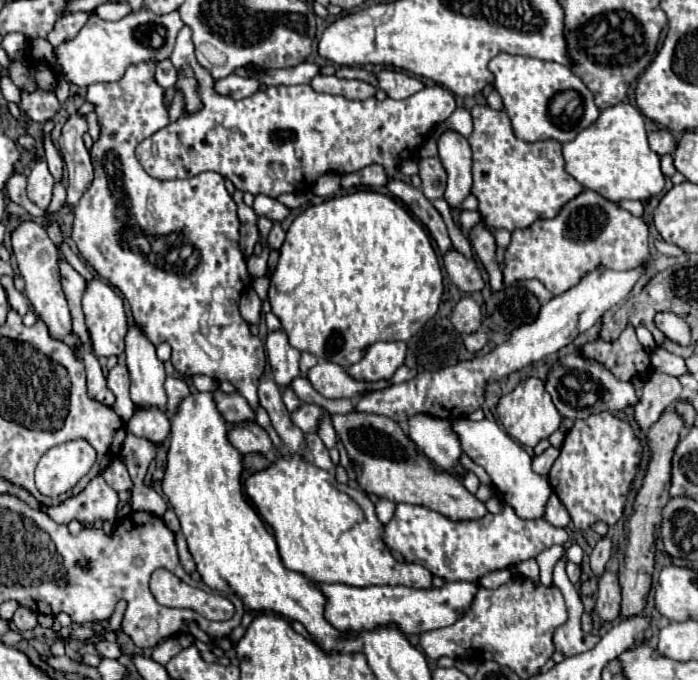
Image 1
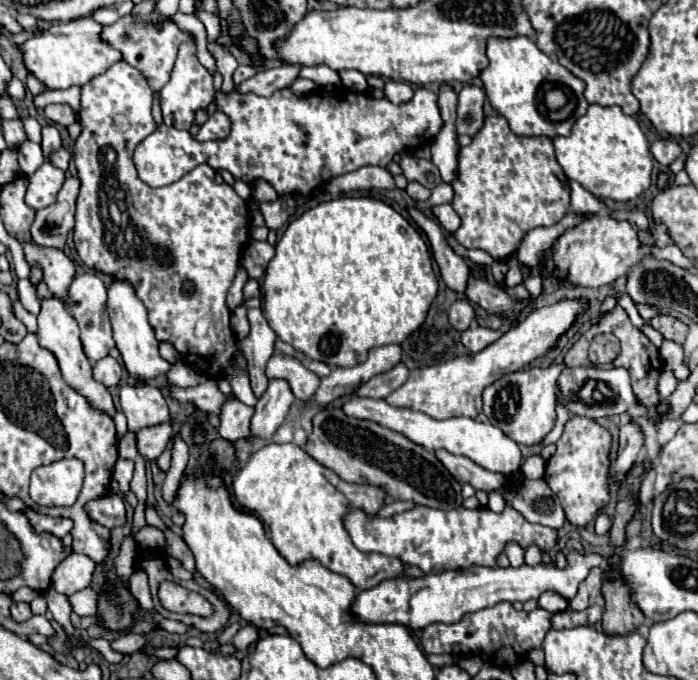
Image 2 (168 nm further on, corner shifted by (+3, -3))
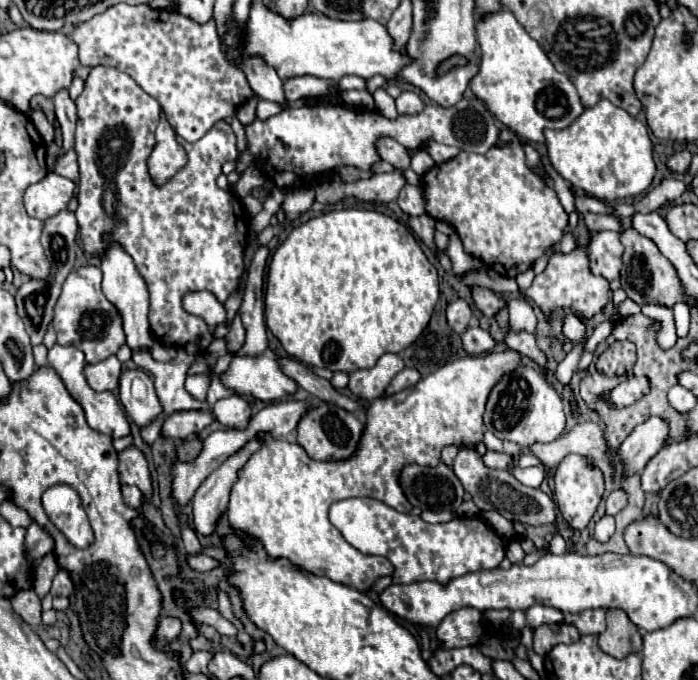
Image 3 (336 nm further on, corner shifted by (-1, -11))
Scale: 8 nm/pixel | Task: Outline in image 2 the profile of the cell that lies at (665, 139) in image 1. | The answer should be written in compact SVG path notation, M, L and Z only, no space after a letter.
M667 138L667 140L657 140L657 142L653 142L653 144L651 144L651 154L653 154L653 158L655 158L659 164L669 166L669 164L681 154L681 148L679 148L679 144L677 144L675 140Z

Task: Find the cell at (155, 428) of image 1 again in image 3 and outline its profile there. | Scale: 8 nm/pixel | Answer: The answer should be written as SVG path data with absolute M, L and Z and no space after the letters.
M127 368L121 372L119 400L137 426L149 424L163 412L151 376L141 368Z

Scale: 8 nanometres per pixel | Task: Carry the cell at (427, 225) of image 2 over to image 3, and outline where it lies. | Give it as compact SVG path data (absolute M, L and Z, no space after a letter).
M473 286L473 300L475 300L475 306L485 316L497 316L507 304L503 296L497 296L495 292L491 292L487 288L479 288L479 286Z

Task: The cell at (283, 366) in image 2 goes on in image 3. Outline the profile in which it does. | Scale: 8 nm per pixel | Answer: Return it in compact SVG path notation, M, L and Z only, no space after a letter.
M271 350L259 356L233 356L227 372L219 374L219 380L233 392L261 402L281 400L297 390L295 384L275 368Z

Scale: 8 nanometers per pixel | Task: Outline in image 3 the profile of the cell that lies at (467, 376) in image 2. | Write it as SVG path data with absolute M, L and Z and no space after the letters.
M505 350L499 354L491 352L487 356L465 356L441 366L437 372L429 374L411 388L377 398L367 406L367 422L361 434L361 442L347 460L317 462L311 460L299 444L291 444L287 440L265 440L261 448L237 472L237 482L231 488L231 500L227 508L227 520L231 528L251 540L261 542L269 558L285 558L303 572L325 576L333 582L367 592L377 578L389 576L389 560L383 556L363 554L351 544L347 544L341 532L329 522L327 508L335 500L351 496L371 496L383 500L395 510L409 512L413 506L409 504L399 484L401 470L413 462L419 466L433 468L441 462L441 450L445 446L475 446L477 442L481 442L487 396L491 388L499 382L499 376L511 372L511 368L517 366L519 354L513 350Z

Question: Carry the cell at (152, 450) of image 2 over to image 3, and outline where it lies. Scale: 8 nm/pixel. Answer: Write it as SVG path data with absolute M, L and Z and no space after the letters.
M183 410L183 412L175 412L171 416L167 416L161 434L169 436L169 438L189 438L195 432L201 432L203 428L207 428L211 422L215 420L213 412L205 412L205 410Z

